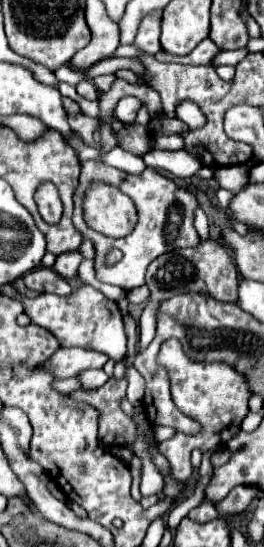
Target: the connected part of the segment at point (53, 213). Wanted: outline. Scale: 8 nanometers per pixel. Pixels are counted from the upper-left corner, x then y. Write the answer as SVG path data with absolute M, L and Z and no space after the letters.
M42 182L36 190L36 204L40 210L40 216L48 224L56 224L62 216L62 200L58 196L58 188L52 182Z

